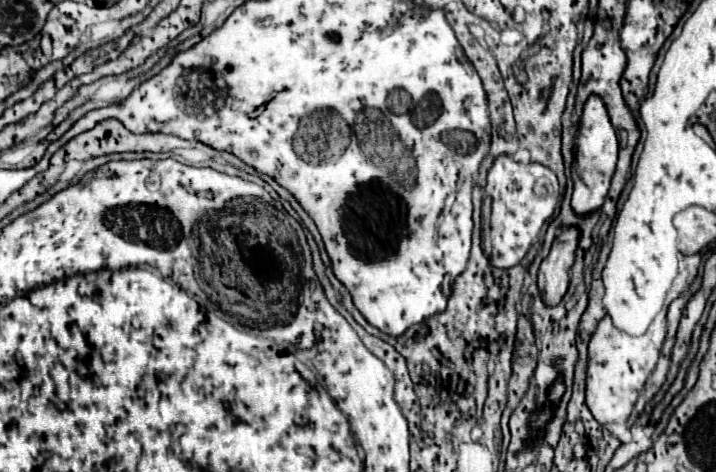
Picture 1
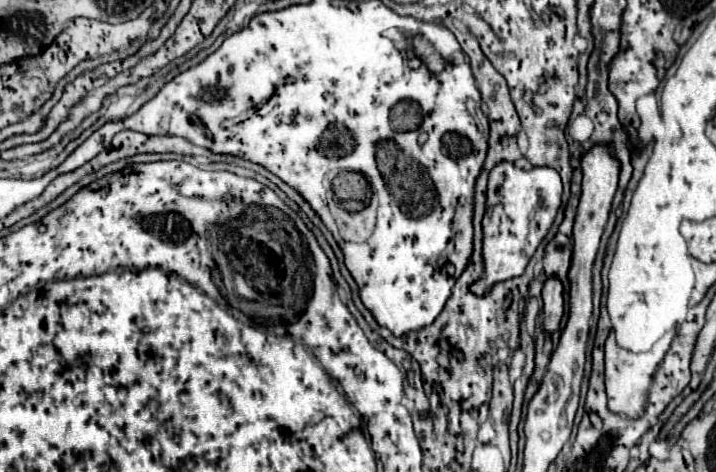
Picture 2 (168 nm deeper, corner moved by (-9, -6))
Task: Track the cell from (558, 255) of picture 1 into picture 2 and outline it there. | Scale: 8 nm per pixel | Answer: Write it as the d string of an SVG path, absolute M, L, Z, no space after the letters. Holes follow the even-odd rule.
M551 276L543 286L543 316L545 316L545 330L553 332L559 328L563 318L563 284L557 276Z

